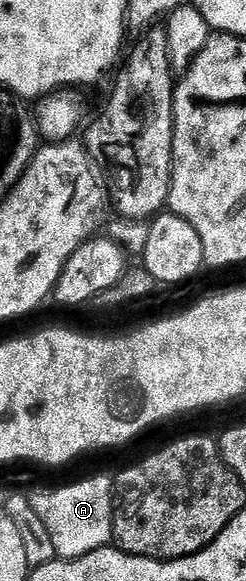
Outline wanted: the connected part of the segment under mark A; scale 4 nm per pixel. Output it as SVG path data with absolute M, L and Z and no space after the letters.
M92 476L54 492L31 495L35 512L43 521L59 559L77 560L107 547L113 541L116 484L110 477Z

